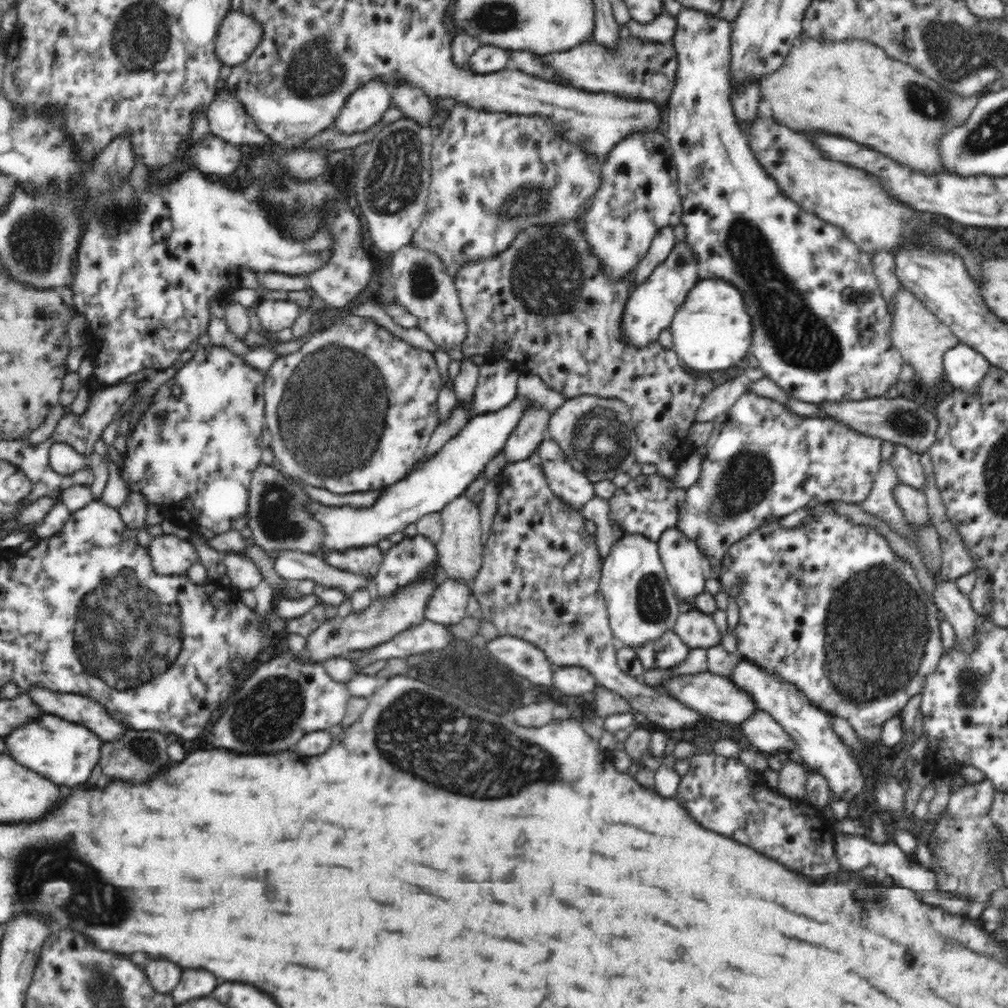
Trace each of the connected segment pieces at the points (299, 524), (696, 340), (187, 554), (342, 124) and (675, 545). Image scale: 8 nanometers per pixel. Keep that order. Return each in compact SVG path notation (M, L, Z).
M261 464L254 471L249 486L248 508L244 514L248 520L245 526L250 530L254 545L268 555L278 554L282 550L318 555L324 548L327 530L325 524L317 519L317 508L318 504L298 479L276 470L270 464Z
M704 279L698 283L689 292L684 304L680 306L669 326L670 334L672 334L672 350L676 353L679 362L686 368L692 368L694 372L726 370L730 366L736 366L748 354L751 334L750 316L746 314L744 299L732 285L720 279Z
M176 535L153 537L149 548L156 572L168 576L184 576L186 572L201 562L199 550L187 539Z
M380 81L369 82L348 100L335 128L343 134L367 130L392 107L392 91Z
M674 528L662 533L657 547L677 600L684 610L696 610L698 596L707 592L698 547Z

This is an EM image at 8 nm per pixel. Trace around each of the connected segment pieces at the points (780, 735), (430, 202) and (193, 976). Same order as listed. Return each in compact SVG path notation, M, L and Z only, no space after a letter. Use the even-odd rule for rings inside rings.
M755 709L751 716L742 724L741 731L744 736L758 748L759 751L774 753L780 749L789 752L794 751L794 741L784 732L784 729L777 724L770 714Z
M456 105L451 113L449 113L443 120L441 126L441 133L436 137L432 144L432 183L429 188L429 195L427 198L426 214L421 222L421 227L418 232L414 234L414 245L424 249L437 252L445 260L447 271L456 273L462 264L466 264L468 260L476 260L476 258L486 258L486 256L494 256L502 251L506 251L516 234L534 224L534 222L558 222L559 217L567 214L575 213L576 210L585 210L591 202L590 196L596 192L598 188L598 173L592 173L593 164L599 164L594 158L589 158L584 155L578 148L571 146L568 142L563 142L557 132L545 122L544 119L521 118L520 116L504 116L491 115L485 112L479 112L462 105Z
M186 970L182 974L182 980L170 992L170 996L176 1006L181 1006L181 1004L189 1003L194 998L208 996L216 986L218 984L216 984L214 976L210 976L208 972L204 972L204 970L198 970L198 972Z

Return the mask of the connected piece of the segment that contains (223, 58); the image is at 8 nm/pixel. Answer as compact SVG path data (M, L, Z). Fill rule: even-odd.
M239 10L231 11L216 34L214 54L222 65L233 67L250 56L260 38L262 31L254 19L242 15Z

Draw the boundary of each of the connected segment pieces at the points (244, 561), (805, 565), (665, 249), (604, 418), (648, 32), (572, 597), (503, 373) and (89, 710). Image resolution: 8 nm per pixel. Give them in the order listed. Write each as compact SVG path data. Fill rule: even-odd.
M228 552L225 561L227 578L231 581L234 590L256 591L264 582L260 570L254 565L252 559L239 553Z
M824 502L810 508L812 519L802 528L786 528L780 520L766 523L753 530L748 536L734 543L723 560L721 578L722 591L738 605L740 620L733 629L736 637L737 654L746 658L780 679L792 683L802 691L810 706L826 713L831 719L846 720L854 729L856 736L866 738L877 744L878 736L888 720L901 717L906 702L923 691L926 677L935 671L936 664L945 652L938 620L939 609L933 596L930 596L920 580L916 578L916 570L904 556L898 556L890 547L888 540L878 532L878 528L868 525L853 525L851 520L836 512L834 503Z
M672 225L662 226L656 232L644 258L641 258L641 261L637 265L637 269L635 270L635 280L637 281L635 284L640 284L646 280L652 270L663 260L666 260L666 257L672 252L677 243L674 227Z
M582 395L565 399L552 410L545 434L560 445L572 467L595 483L612 480L620 472L630 473L638 461L635 455L637 436L630 420L631 412L625 402Z
M662 12L650 22L638 22L630 19L625 25L630 30L630 35L638 39L640 43L663 43L668 44L674 34L676 18L666 12Z
M533 451L526 460L516 460L516 462L506 463L503 471L501 471L499 487L500 492L498 492L498 498L496 498L496 509L491 533L487 543L483 547L480 570L478 570L475 575L475 579L472 581L473 596L476 597L480 604L482 617L489 620L490 624L494 624L494 628L498 629L500 635L508 634L510 636L517 636L529 641L537 648L540 648L556 668L564 666L579 666L588 669L596 677L599 686L615 692L618 696L622 696L624 700L627 700L631 704L631 708L634 712L644 714L644 716L646 716L649 721L652 721L652 723L655 723L666 730L683 730L696 725L702 719L696 711L682 705L678 700L668 695L658 693L654 687L646 685L641 679L635 676L630 676L619 668L615 656L617 645L614 641L614 635L612 635L612 631L610 630L605 601L603 600L602 592L599 590L603 558L598 551L598 540L595 539L596 535L594 536L590 534L586 529L587 520L582 515L581 509L572 508L568 503L565 503L560 497L557 497L552 492L552 489L549 487L548 481L546 480L541 460L538 458L536 452Z
M490 360L479 367L479 380L475 388L475 412L478 415L506 408L517 398L517 372L510 361Z
M30 684L22 693L28 695L42 711L88 728L101 741L114 740L124 731L124 726L114 722L100 704L86 696L56 692L40 684Z

